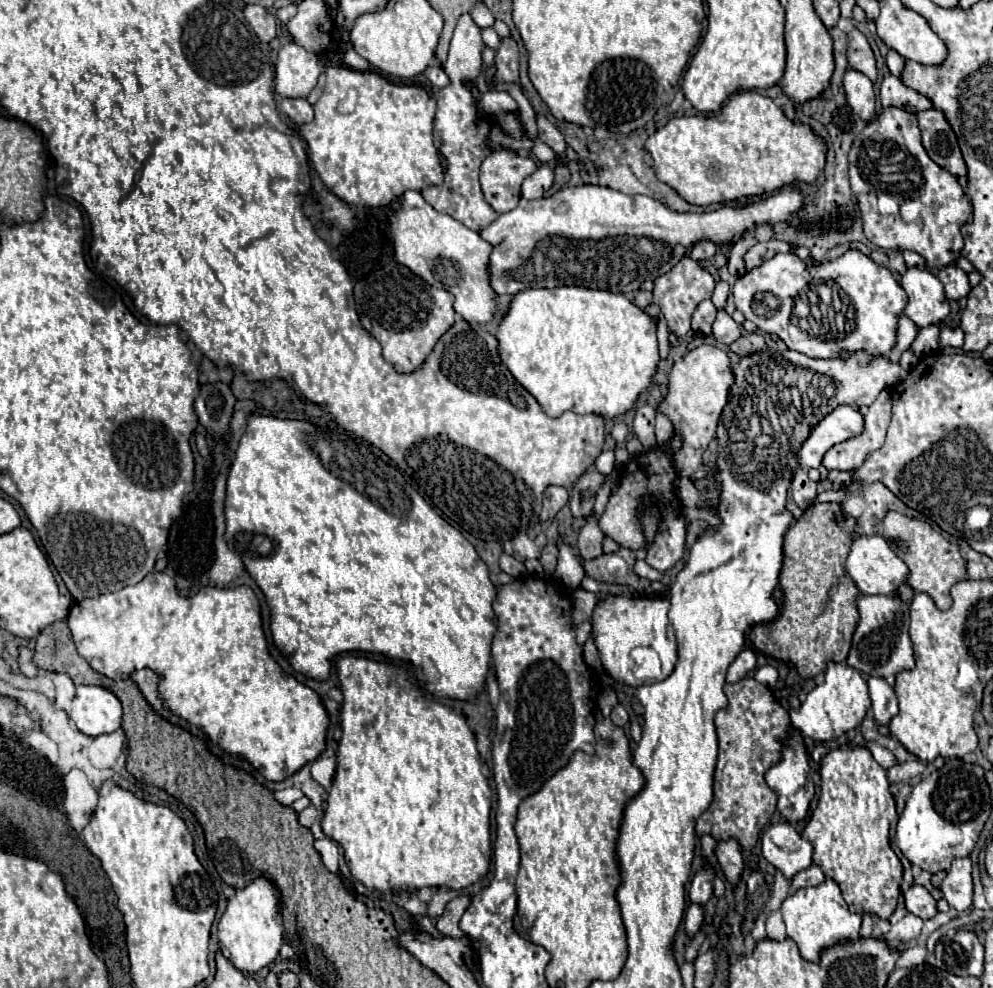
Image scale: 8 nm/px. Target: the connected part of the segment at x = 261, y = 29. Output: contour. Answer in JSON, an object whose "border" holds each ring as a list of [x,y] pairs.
{"border":[[[251,4],[243,10],[243,14],[245,14],[245,20],[251,24],[253,32],[259,36],[261,42],[269,42],[275,38],[275,34],[277,34],[275,16],[267,8]]]}

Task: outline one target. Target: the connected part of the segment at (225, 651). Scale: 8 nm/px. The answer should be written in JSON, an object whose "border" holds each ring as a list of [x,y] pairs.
{"border":[[[149,572],[135,586],[75,602],[67,624],[77,652],[91,668],[111,680],[125,680],[137,670],[151,668],[159,676],[159,698],[169,712],[199,726],[211,742],[231,756],[249,762],[265,780],[281,782],[325,750],[329,716],[321,698],[309,686],[285,674],[267,652],[259,600],[249,586],[205,586],[195,596],[181,598],[171,576]]]}

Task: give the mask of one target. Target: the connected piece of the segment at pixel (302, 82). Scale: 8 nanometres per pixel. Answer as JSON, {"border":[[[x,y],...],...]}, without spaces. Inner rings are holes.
{"border":[[[289,42],[279,50],[275,66],[275,92],[281,98],[307,98],[323,72],[321,60]]]}

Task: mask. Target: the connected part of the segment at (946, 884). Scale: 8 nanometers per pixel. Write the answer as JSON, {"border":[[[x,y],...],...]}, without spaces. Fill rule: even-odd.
{"border":[[[959,858],[951,864],[951,870],[943,878],[939,890],[943,898],[955,910],[967,910],[973,898],[973,880],[971,880],[971,860]]]}

